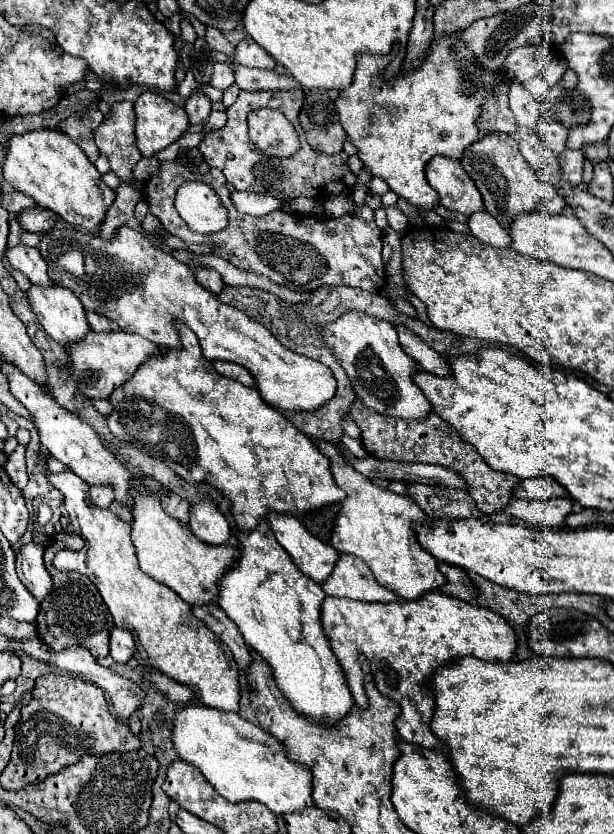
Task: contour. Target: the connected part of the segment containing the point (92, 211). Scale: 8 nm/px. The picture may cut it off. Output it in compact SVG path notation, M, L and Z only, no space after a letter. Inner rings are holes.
M39 129L11 137L3 177L17 191L33 197L43 209L57 213L67 223L85 231L99 231L107 209L115 201L115 191L103 183L101 173L87 155L67 135L55 129Z

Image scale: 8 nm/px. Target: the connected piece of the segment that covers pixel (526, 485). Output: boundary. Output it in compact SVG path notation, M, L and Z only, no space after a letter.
M533 477L523 479L513 487L515 499L547 499L547 497L563 497L563 487L553 477Z

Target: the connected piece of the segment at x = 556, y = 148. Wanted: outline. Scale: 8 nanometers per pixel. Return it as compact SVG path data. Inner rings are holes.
M543 113L537 121L537 135L555 155L561 155L567 149L567 129L561 127L549 113Z

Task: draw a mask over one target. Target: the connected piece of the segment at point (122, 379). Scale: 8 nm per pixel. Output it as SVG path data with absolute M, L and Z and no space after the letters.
M115 331L115 333L89 333L81 345L73 345L73 349L67 349L71 365L75 363L75 377L81 385L81 391L87 397L93 399L107 399L113 389L125 385L133 373L149 359L161 355L161 347L143 339L141 335L133 335L127 331Z

